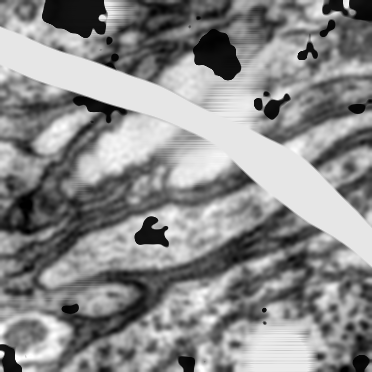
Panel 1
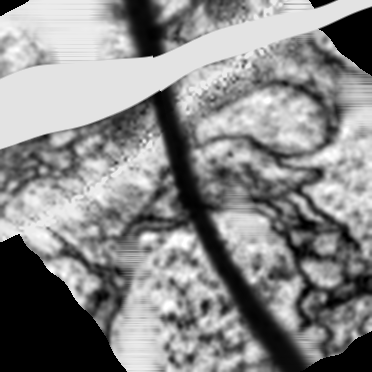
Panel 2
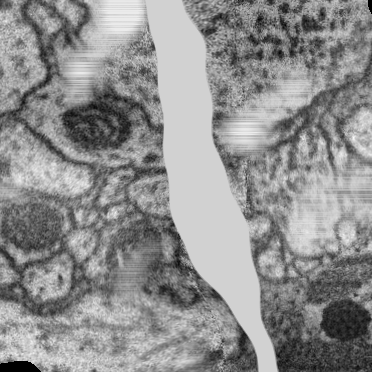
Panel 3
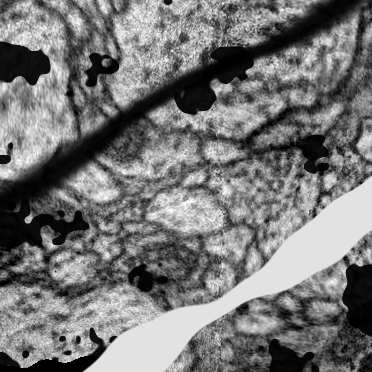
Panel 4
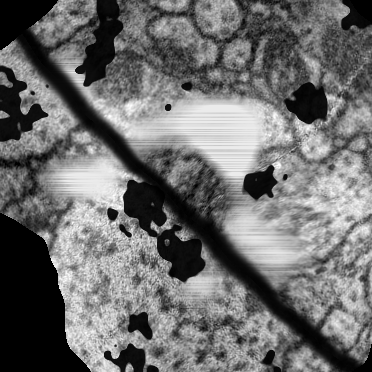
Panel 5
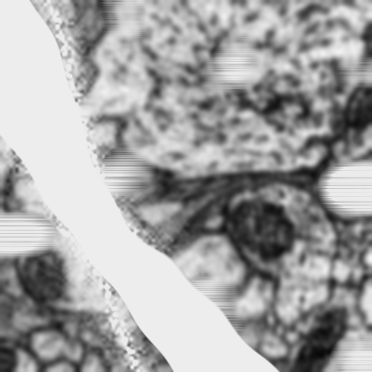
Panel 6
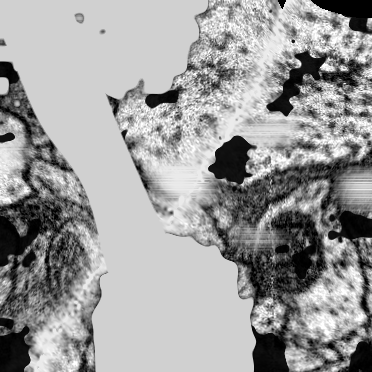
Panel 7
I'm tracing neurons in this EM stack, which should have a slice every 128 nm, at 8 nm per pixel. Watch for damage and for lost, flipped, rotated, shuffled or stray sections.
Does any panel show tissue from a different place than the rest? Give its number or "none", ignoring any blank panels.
1

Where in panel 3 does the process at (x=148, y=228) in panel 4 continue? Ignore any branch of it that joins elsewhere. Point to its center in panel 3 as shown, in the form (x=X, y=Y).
(x=115, y=212)

